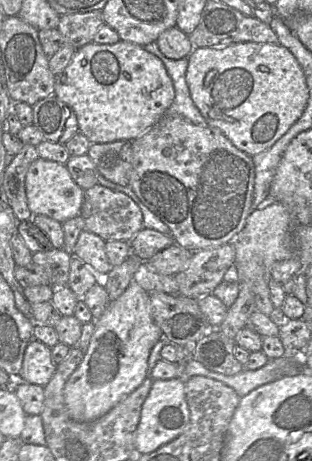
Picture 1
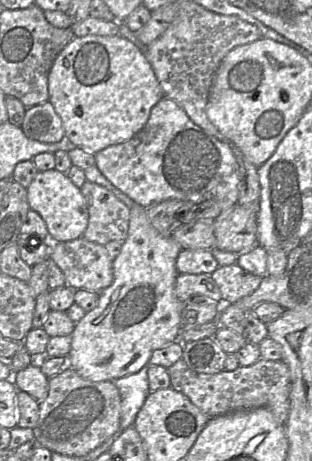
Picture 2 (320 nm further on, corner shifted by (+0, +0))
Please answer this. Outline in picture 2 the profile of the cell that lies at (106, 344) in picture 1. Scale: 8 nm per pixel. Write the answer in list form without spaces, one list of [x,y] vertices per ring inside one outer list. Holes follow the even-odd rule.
[[[137,203],[131,207],[128,236],[123,241],[120,254],[113,259],[113,282],[100,292],[98,305],[75,324],[71,334],[69,365],[80,376],[100,382],[114,381],[137,373],[143,367],[150,365],[153,351],[180,339],[181,313],[184,302],[177,298],[174,288],[179,275],[176,259],[182,249],[181,245],[171,236],[162,236],[151,225],[146,207]]]

